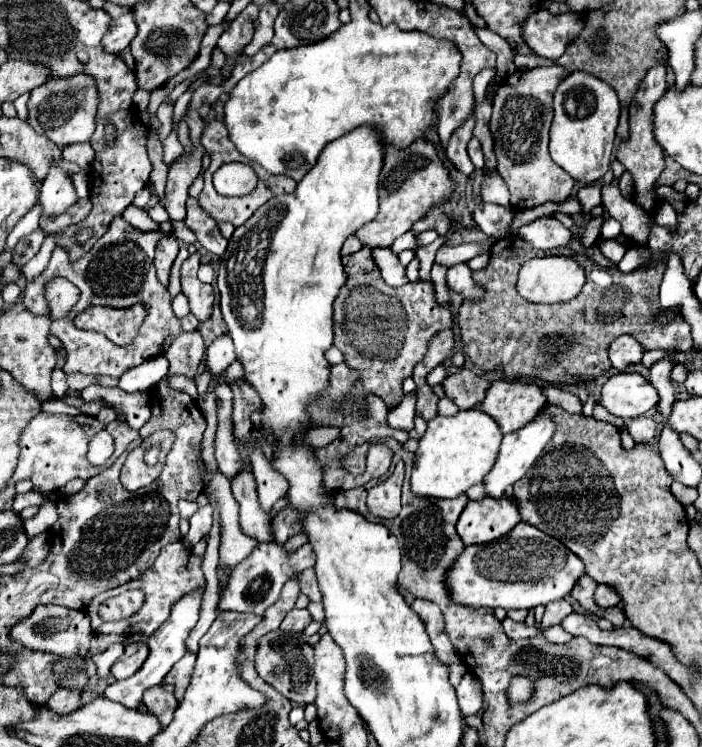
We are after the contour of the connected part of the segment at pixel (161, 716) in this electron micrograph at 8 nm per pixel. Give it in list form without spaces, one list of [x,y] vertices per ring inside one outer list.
[[[159,684],[159,686],[149,688],[143,694],[143,704],[145,704],[147,712],[153,712],[153,716],[157,716],[157,720],[161,720],[161,728],[169,726],[169,722],[173,720],[173,712],[177,708],[177,700],[173,696],[173,686]]]

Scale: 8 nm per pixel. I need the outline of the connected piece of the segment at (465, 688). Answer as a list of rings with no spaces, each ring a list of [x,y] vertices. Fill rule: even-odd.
[[[467,672],[461,680],[461,684],[457,686],[457,698],[459,698],[461,712],[465,716],[477,714],[481,710],[481,706],[483,706],[483,686],[471,672]]]

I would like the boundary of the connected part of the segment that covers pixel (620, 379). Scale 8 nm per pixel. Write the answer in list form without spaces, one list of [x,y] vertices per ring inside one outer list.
[[[617,372],[601,388],[601,404],[609,414],[619,418],[637,418],[655,408],[659,394],[655,386],[637,372]]]

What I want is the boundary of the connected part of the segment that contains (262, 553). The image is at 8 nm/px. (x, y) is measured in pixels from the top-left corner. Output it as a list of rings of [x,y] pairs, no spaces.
[[[257,544],[257,548],[251,552],[249,558],[245,558],[241,564],[237,564],[231,572],[231,580],[223,594],[219,596],[219,612],[247,612],[247,614],[257,614],[261,616],[273,602],[277,602],[279,592],[283,584],[291,578],[293,572],[301,572],[305,568],[315,566],[315,556],[313,548],[309,544],[301,546],[295,554],[287,554],[281,544]]]

